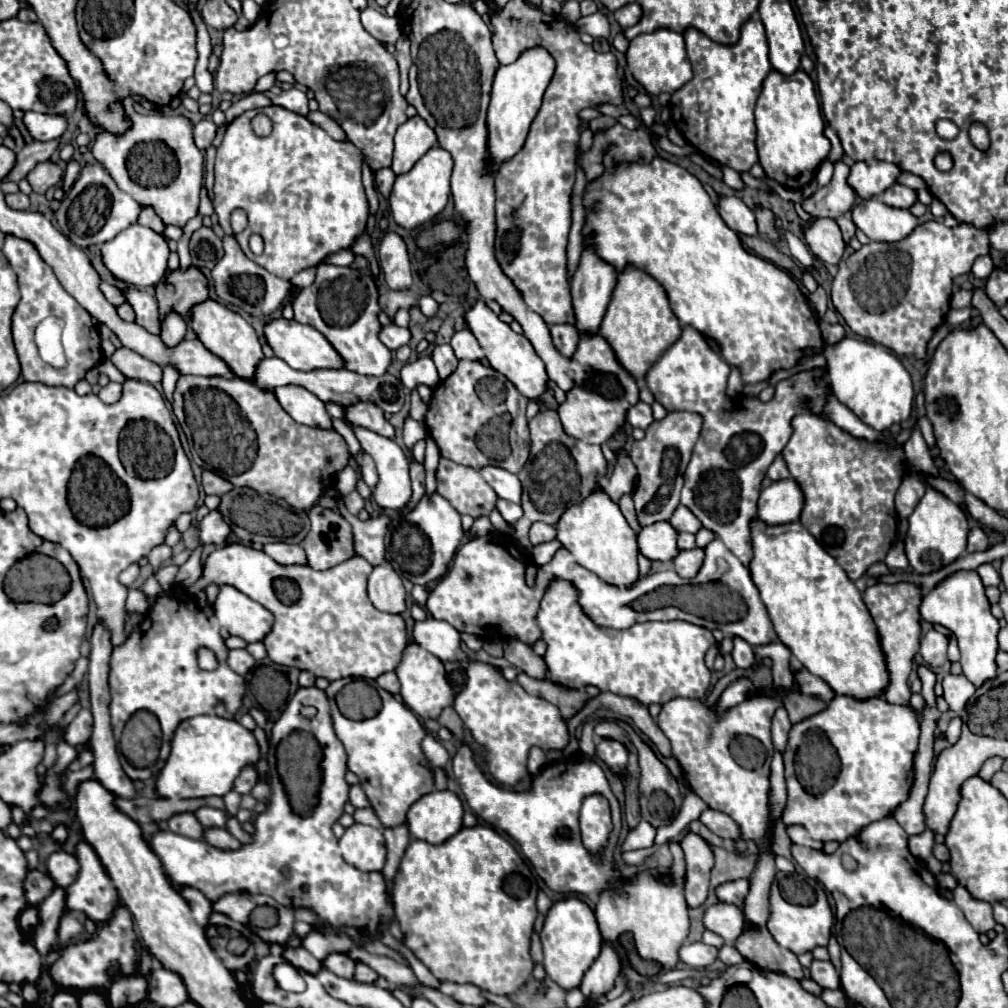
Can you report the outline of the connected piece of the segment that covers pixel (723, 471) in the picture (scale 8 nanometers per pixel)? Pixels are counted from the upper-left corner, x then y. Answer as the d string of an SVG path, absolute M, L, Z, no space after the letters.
M684 327L680 339L666 349L648 371L646 385L666 411L690 411L702 415L700 439L694 445L688 471L684 473L686 483L682 491L682 505L686 505L700 519L702 527L722 539L742 565L748 567L752 561L750 521L756 517L756 501L762 489L762 479L792 435L792 417L802 411L816 415L822 411L828 381L824 369L798 373L780 381L772 401L762 403L758 397L730 399L724 391L728 371L730 365L708 347L704 337L696 329Z

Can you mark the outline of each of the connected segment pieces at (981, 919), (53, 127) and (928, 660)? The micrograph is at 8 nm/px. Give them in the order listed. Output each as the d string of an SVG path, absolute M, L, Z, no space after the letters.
M958 885L954 891L952 891L952 899L954 903L962 909L964 917L970 921L970 925L978 931L978 933L988 933L990 929L994 929L996 921L992 917L992 905L986 903L986 901L978 901L978 899L972 899L972 895L968 895L968 891Z
M28 111L24 115L24 125L36 141L58 139L68 127L66 115L48 115L48 113L36 113L36 111Z
M932 629L922 637L920 655L928 667L940 667L946 663L946 647L948 647L948 637Z

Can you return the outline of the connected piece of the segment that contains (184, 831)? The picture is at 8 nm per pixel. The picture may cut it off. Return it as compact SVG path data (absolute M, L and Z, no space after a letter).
M180 813L180 815L170 817L168 829L178 835L190 837L190 839L200 839L200 841L204 839L204 827L200 825L200 821L196 819L194 813Z

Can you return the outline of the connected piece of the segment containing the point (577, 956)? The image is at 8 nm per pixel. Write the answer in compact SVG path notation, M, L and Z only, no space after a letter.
M574 897L552 905L552 909L546 915L540 941L542 941L542 951L544 951L544 971L564 991L570 991L580 985L584 973L598 959L602 943L604 943L592 909L584 901L574 899Z

